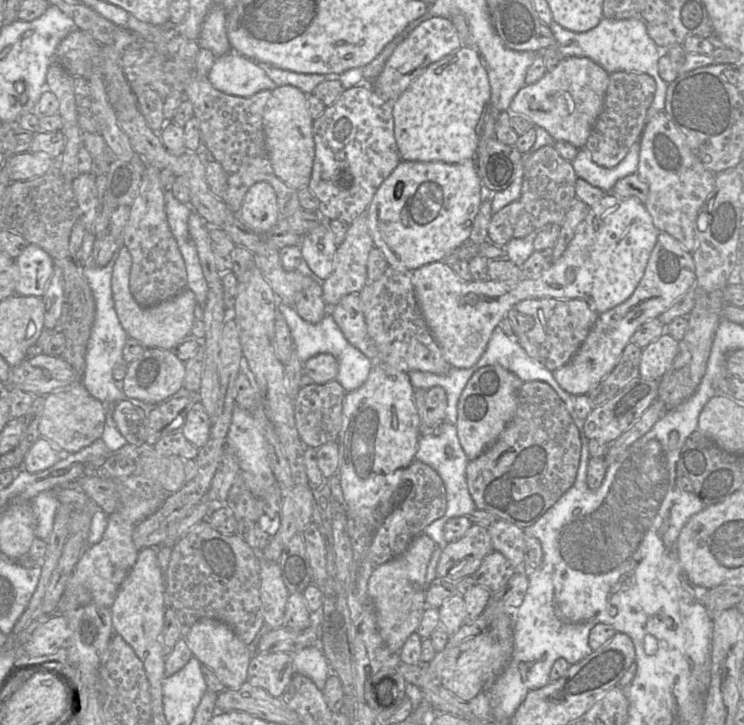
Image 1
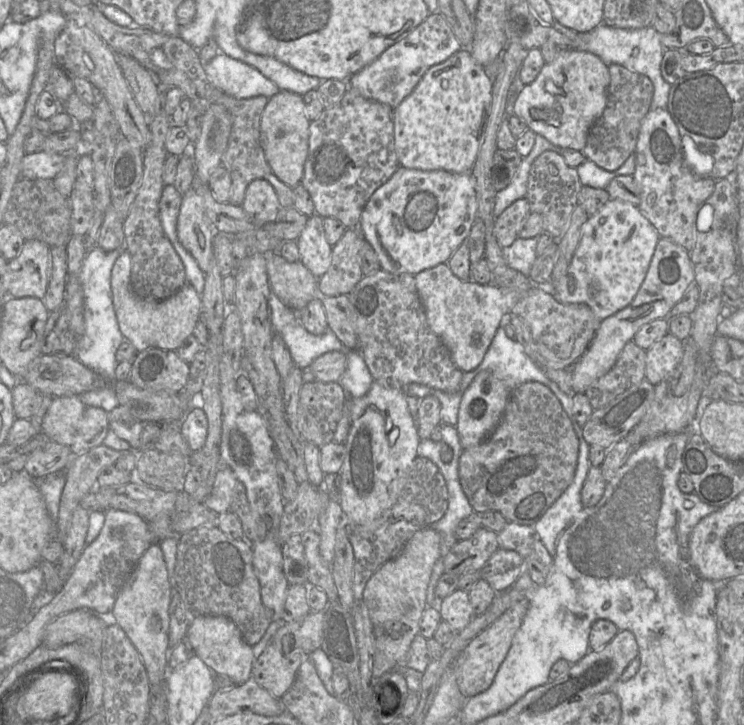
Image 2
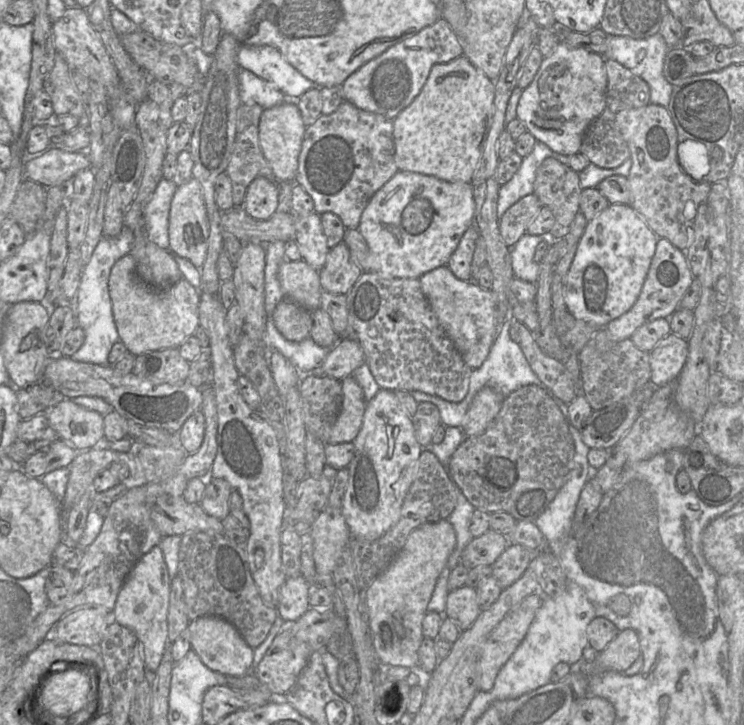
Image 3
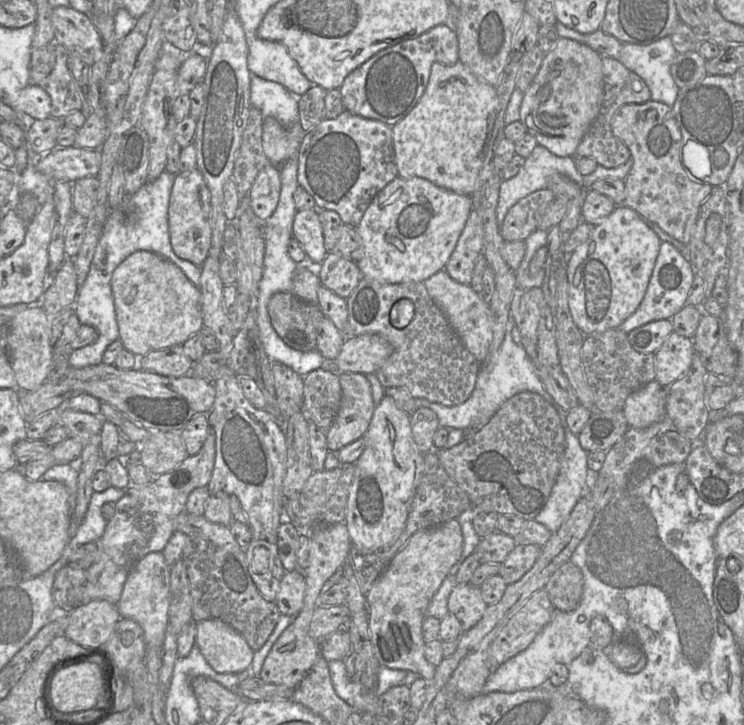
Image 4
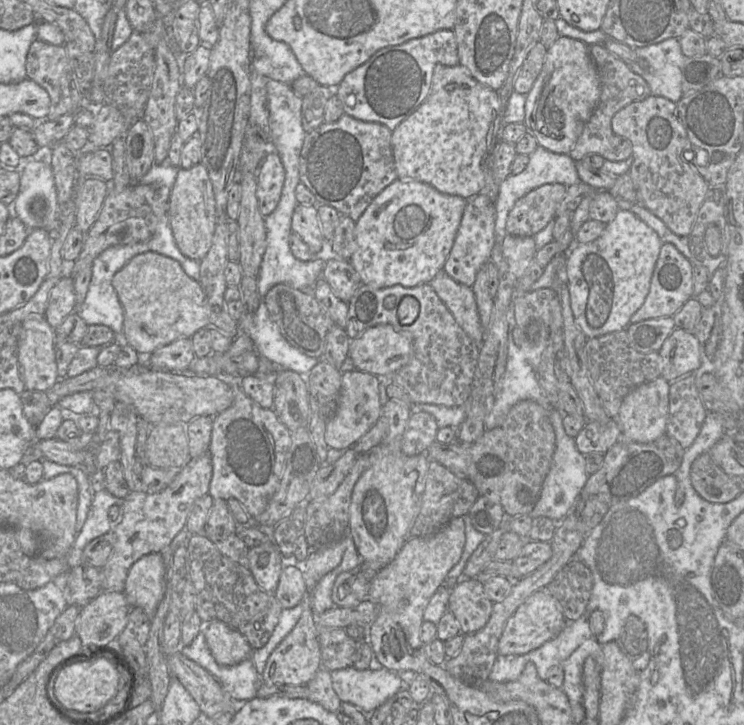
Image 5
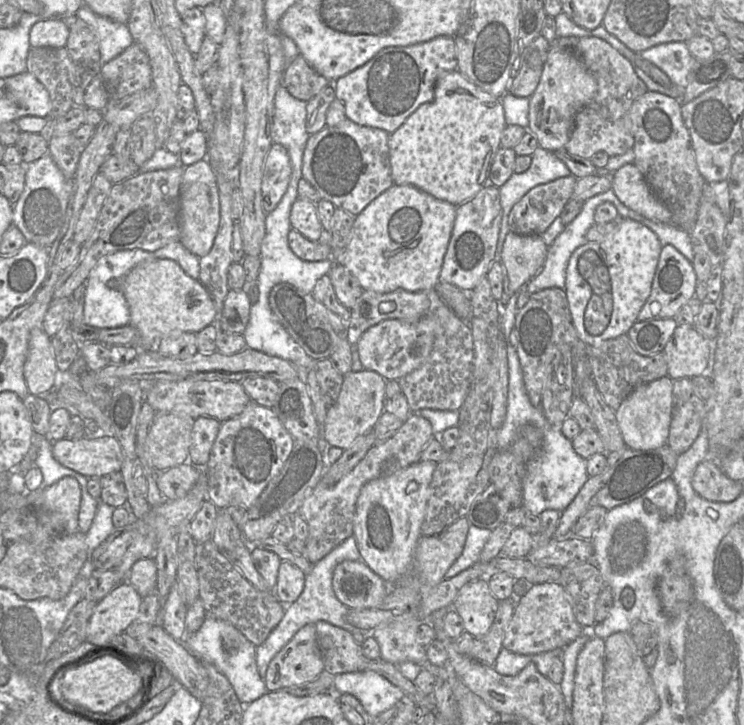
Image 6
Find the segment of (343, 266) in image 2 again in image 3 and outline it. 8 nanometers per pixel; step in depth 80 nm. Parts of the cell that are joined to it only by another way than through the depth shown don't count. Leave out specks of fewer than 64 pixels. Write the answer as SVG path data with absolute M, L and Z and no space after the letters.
M342 241L329 251L326 262L318 273L323 291L347 295L363 274L363 270L352 259L348 247Z

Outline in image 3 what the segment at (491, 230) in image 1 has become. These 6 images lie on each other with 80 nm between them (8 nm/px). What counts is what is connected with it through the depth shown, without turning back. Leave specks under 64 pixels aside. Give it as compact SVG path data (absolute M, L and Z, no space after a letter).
M531 194L521 198L504 213L499 228L506 246L513 247L526 234L528 226L542 207L537 196Z

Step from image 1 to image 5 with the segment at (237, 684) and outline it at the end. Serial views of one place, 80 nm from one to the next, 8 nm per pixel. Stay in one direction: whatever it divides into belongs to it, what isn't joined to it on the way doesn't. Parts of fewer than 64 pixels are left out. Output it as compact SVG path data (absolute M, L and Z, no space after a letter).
M210 621L205 631L208 648L215 661L222 666L233 666L251 658L253 649L237 630L221 621Z

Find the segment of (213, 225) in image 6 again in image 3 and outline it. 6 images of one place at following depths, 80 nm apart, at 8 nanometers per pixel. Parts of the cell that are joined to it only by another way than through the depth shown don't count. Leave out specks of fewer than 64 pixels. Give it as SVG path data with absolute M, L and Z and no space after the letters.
M195 178L176 188L169 213L169 244L180 257L189 260L201 269L207 255L209 239L208 218L202 194L202 187Z

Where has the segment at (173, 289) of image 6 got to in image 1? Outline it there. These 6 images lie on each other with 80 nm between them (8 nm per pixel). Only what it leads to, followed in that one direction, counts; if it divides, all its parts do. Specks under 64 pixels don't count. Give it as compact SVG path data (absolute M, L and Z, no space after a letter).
M125 246L119 249L117 260L112 270L111 290L114 308L119 322L130 338L137 340L144 348L169 350L178 340L190 334L195 320L194 309L198 304L194 293L185 288L176 296L155 306L140 306L133 298L129 278L132 258Z

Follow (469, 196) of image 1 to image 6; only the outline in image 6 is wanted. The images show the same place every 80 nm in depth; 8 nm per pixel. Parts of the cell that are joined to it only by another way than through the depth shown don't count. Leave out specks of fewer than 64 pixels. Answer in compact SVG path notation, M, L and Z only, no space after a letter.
M393 185L391 188L374 199L359 215L355 217L353 228L350 233L349 243L342 257L341 265L348 269L348 271L357 279L364 291L373 291L379 294L386 294L398 289L403 289L408 292L420 292L434 289L439 282L444 256L446 254L454 227L456 210L457 206L446 201L438 200L413 186Z

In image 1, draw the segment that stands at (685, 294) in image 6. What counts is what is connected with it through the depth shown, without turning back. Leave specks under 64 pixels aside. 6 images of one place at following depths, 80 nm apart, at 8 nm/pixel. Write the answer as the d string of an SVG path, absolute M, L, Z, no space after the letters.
M659 232L644 274L632 295L623 303L598 314L594 326L571 361L552 372L556 381L571 395L588 394L614 369L634 332L646 321L658 318L693 287L695 266L691 253L670 234Z

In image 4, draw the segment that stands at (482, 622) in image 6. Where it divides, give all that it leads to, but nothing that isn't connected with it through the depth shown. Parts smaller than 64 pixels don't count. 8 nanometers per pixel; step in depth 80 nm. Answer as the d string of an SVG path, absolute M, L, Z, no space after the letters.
M456 583L448 599L449 614L456 617L462 632L474 627L482 619L487 607L480 588L470 583Z

